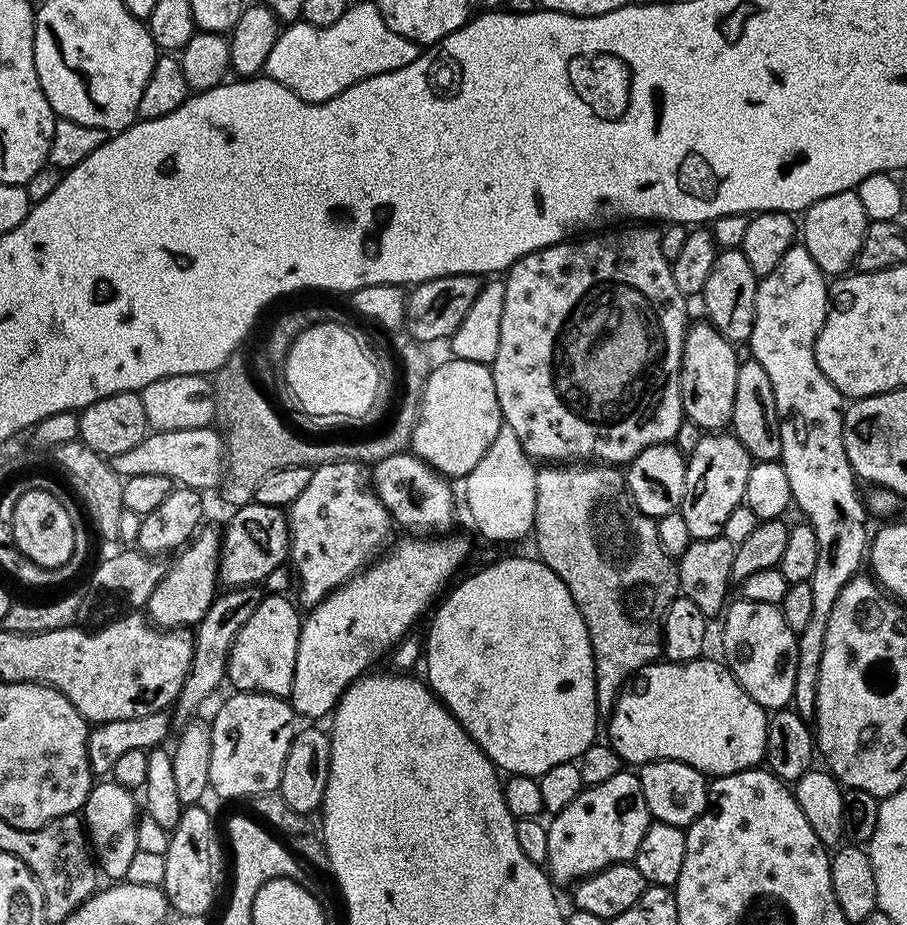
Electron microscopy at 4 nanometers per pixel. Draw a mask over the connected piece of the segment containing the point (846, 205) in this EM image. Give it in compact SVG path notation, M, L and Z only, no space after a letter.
M854 190L830 194L830 198L811 204L802 219L802 243L806 250L810 250L810 258L814 258L829 277L847 273L856 263L856 255L870 223L866 210L862 210L862 202L858 202L858 194Z

